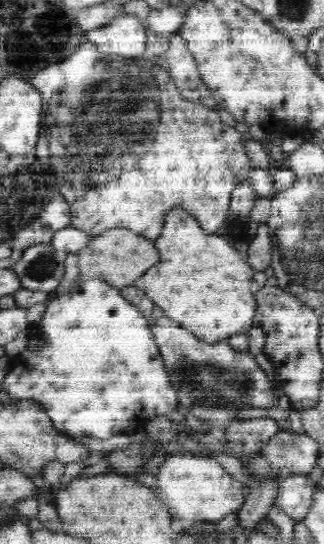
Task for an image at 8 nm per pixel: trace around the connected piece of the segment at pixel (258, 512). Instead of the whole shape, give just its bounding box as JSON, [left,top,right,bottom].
[238,480,279,528]

